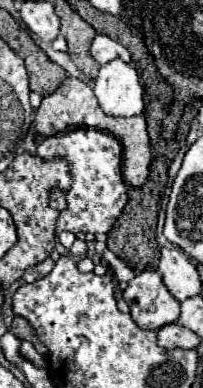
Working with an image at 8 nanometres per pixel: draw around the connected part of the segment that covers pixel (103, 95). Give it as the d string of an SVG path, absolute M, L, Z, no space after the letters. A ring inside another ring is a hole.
M120 58L100 68L98 78L94 80L94 94L108 116L136 116L144 112L144 90L138 72Z

